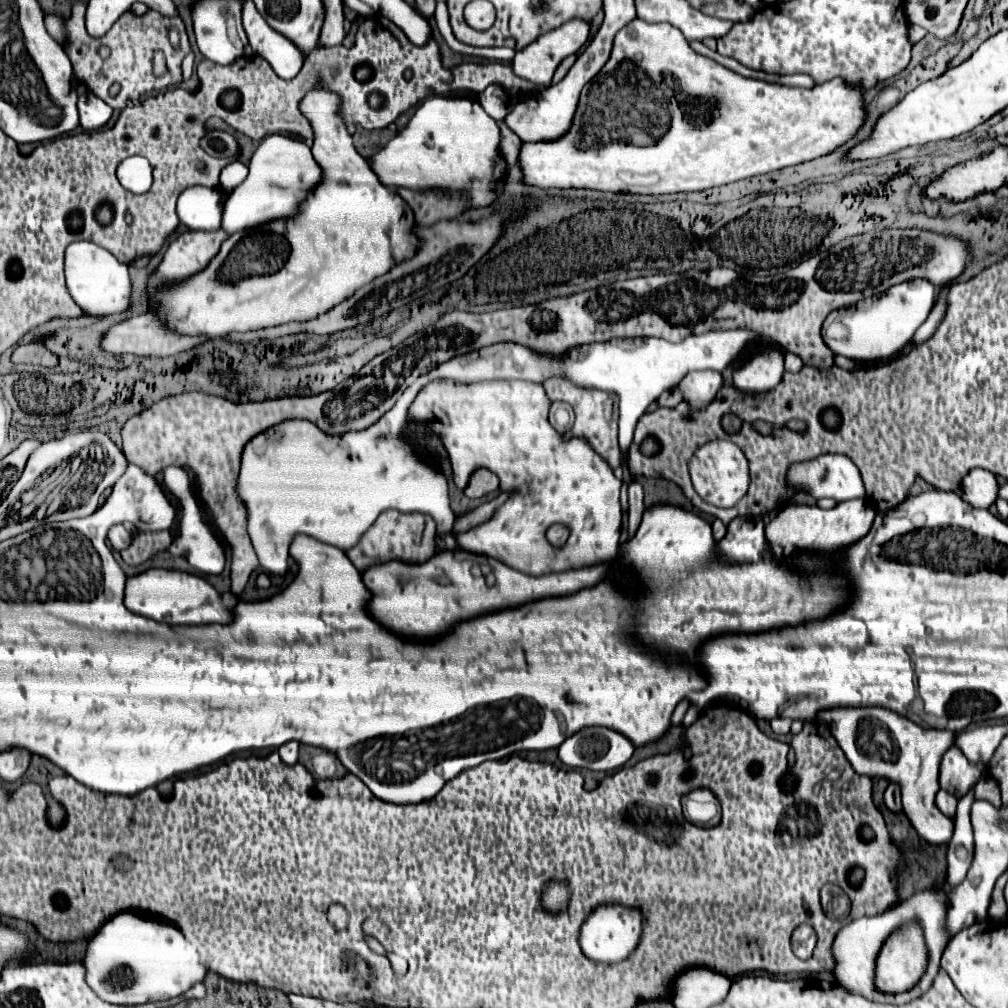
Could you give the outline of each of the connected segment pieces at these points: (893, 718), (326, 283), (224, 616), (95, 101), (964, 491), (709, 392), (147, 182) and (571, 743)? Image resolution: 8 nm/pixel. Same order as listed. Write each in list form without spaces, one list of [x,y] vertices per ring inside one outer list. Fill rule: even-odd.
[[[833,708],[819,712],[819,718],[831,726],[833,736],[837,738],[841,750],[845,752],[847,760],[851,762],[853,770],[857,774],[865,774],[869,778],[885,778],[889,782],[899,784],[901,788],[901,800],[903,812],[911,820],[913,828],[921,838],[925,838],[929,844],[947,844],[953,836],[953,820],[947,818],[937,806],[935,806],[935,794],[939,792],[939,762],[943,752],[954,744],[954,733],[947,730],[934,728],[921,728],[909,718],[885,710],[885,708]]]
[[[315,88],[301,98],[299,110],[313,128],[311,152],[321,166],[319,184],[307,192],[295,216],[231,234],[205,270],[177,284],[167,284],[167,288],[161,286],[161,292],[155,292],[153,298],[153,302],[157,302],[155,316],[171,332],[215,340],[233,332],[243,334],[287,322],[313,320],[351,298],[353,292],[373,282],[377,276],[387,274],[395,264],[415,256],[419,238],[413,234],[413,228],[417,226],[413,210],[397,192],[385,188],[369,162],[355,150],[353,138],[341,116],[341,98],[331,90]]]
[[[147,570],[143,574],[127,578],[127,588],[125,588],[125,606],[133,614],[147,616],[157,622],[165,624],[189,624],[189,626],[199,626],[199,624],[229,624],[233,620],[231,610],[237,606],[237,596],[235,594],[219,594],[205,578],[187,574],[187,572],[177,572],[177,570]]]
[[[86,92],[79,96],[77,108],[83,130],[99,130],[101,126],[107,124],[107,120],[113,114],[113,108],[107,106],[93,92]]]
[[[973,468],[961,482],[961,498],[975,508],[989,508],[993,496],[993,474],[983,468]]]
[[[689,372],[681,382],[679,390],[683,394],[683,400],[693,410],[703,410],[721,390],[723,378],[719,372]]]
[[[143,156],[125,158],[117,168],[117,178],[133,194],[143,194],[153,183],[152,167]]]
[[[583,728],[559,746],[559,760],[571,768],[615,770],[633,754],[635,746],[619,732],[609,728]]]

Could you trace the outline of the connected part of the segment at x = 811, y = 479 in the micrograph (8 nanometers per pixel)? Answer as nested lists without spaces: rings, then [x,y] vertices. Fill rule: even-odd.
[[[823,454],[813,460],[791,464],[787,470],[787,484],[791,490],[805,492],[813,498],[833,498],[835,502],[865,498],[865,486],[859,474],[859,468],[845,454]]]

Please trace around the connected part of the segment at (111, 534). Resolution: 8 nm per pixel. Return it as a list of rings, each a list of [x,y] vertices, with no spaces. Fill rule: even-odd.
[[[123,524],[113,526],[108,532],[108,540],[111,543],[113,550],[121,551],[128,548],[132,541],[132,535],[123,528]]]

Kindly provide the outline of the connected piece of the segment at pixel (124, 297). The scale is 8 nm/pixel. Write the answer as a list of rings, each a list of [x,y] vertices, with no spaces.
[[[73,242],[65,252],[65,280],[67,290],[75,304],[87,316],[105,316],[123,312],[129,306],[131,298],[131,282],[127,274],[127,266],[121,264],[109,250],[93,244],[93,242]]]

